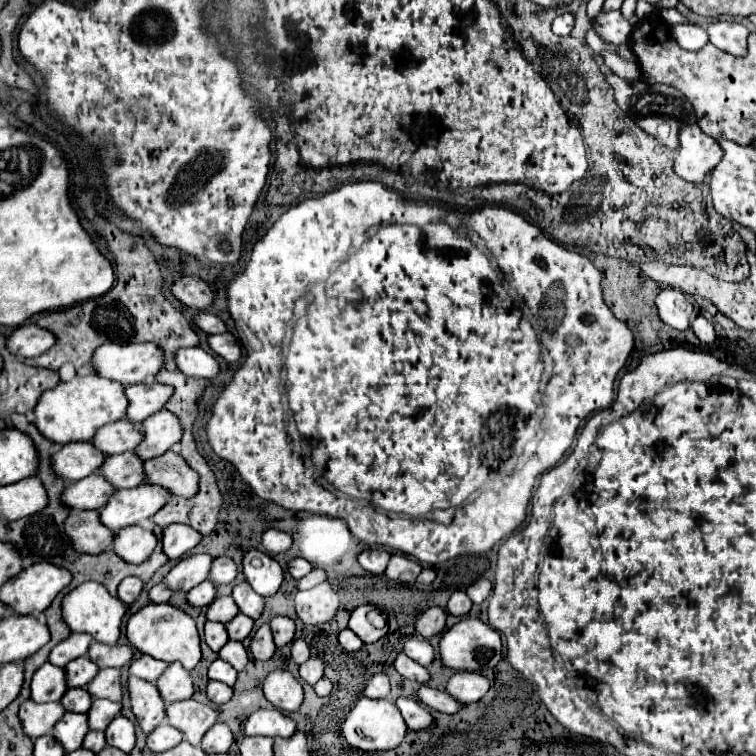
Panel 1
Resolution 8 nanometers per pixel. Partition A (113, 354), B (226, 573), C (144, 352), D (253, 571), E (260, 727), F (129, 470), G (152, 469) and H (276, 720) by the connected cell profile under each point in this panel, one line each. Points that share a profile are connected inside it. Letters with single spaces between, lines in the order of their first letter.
A C
B
D
E H
F
G

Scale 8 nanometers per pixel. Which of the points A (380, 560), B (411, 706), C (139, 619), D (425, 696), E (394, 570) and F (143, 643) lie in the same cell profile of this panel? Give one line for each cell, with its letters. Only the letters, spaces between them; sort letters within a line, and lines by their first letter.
A
B
C F
D
E

